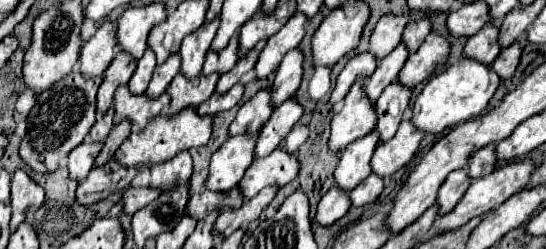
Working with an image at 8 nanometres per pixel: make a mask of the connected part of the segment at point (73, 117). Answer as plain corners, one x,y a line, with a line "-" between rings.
71,71
37,97
37,103
27,117
27,135
23,137
19,149
21,159
31,169
39,173
55,171
59,161
85,141
89,129
95,123
95,95
99,85
101,77
85,77
79,71

